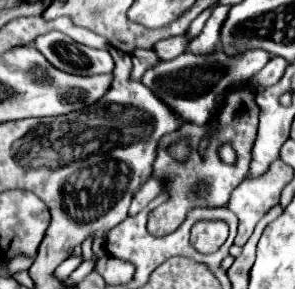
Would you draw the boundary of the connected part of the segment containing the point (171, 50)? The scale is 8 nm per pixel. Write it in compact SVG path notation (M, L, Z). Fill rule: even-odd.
M187 34L171 36L171 38L167 38L167 40L157 42L157 44L155 44L155 52L159 52L159 58L171 60L173 56L179 56L179 54L187 48L189 42L191 42L191 38L189 38Z

